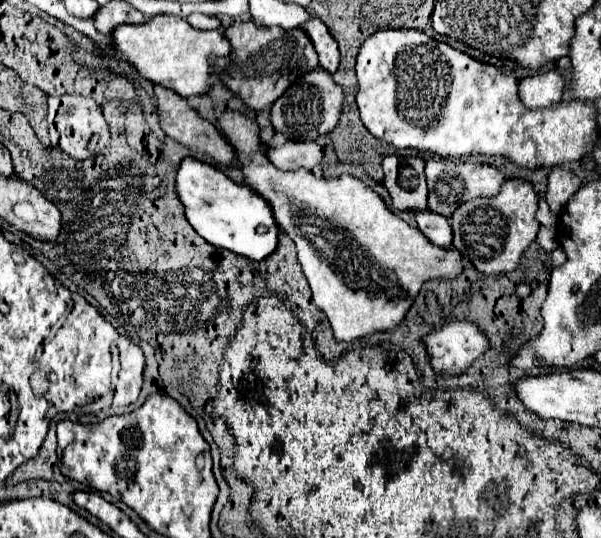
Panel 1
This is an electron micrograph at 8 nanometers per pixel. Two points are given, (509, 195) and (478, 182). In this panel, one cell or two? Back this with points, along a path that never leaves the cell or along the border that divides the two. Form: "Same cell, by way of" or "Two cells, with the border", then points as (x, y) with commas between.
Two cells, with the border (449, 219), (462, 204), (474, 198), (497, 196), (502, 186), (510, 177)

